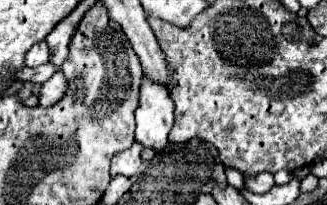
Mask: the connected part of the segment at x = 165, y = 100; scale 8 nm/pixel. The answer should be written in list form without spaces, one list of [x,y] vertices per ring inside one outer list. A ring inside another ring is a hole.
[[[143,76],[139,86],[139,106],[135,110],[135,140],[145,148],[163,150],[167,146],[167,134],[173,126],[173,100],[161,82]]]

